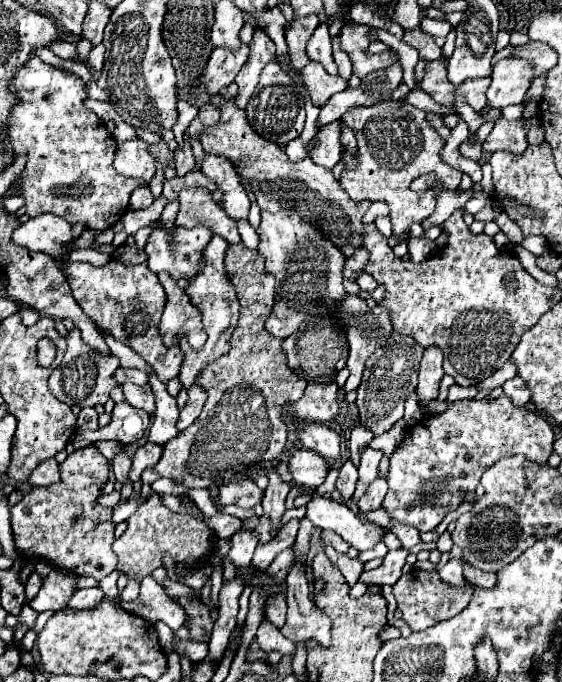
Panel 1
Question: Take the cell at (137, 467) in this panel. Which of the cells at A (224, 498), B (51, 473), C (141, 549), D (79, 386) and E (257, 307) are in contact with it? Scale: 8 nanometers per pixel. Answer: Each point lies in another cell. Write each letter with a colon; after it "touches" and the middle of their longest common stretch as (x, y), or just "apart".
A: apart
B: apart
C: apart
D: apart
E: touches (153, 465)

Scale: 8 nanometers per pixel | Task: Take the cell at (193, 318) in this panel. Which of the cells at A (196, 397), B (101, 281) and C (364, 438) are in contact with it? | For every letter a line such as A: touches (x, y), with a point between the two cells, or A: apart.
A: apart
B: touches (161, 314)
C: apart

